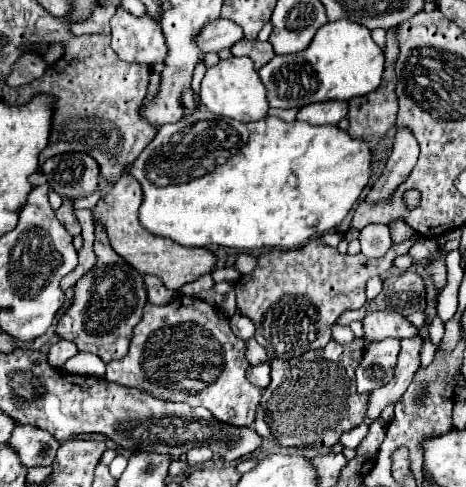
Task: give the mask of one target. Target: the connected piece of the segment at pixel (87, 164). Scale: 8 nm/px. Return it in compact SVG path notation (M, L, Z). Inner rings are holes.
M58 154L46 160L40 170L62 198L84 198L100 186L100 166L88 154Z

